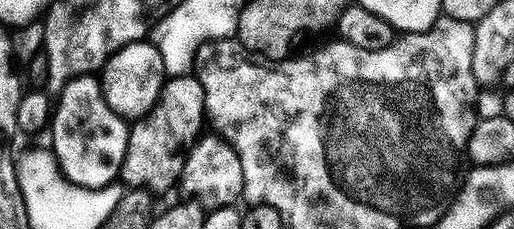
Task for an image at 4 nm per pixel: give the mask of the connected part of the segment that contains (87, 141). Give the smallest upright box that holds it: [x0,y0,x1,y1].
[50,74,129,188]

